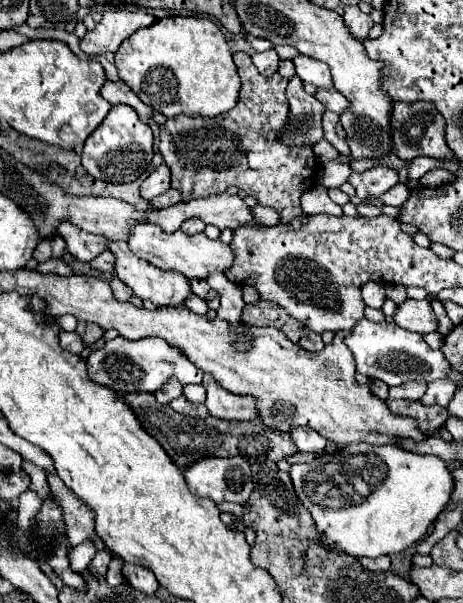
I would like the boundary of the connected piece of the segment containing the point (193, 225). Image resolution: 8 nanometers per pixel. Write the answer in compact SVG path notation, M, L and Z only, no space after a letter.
M191 218L191 220L185 220L185 222L183 222L181 230L183 230L185 234L193 236L193 234L197 234L197 232L203 232L205 226L203 226L203 220L199 220L199 218Z

